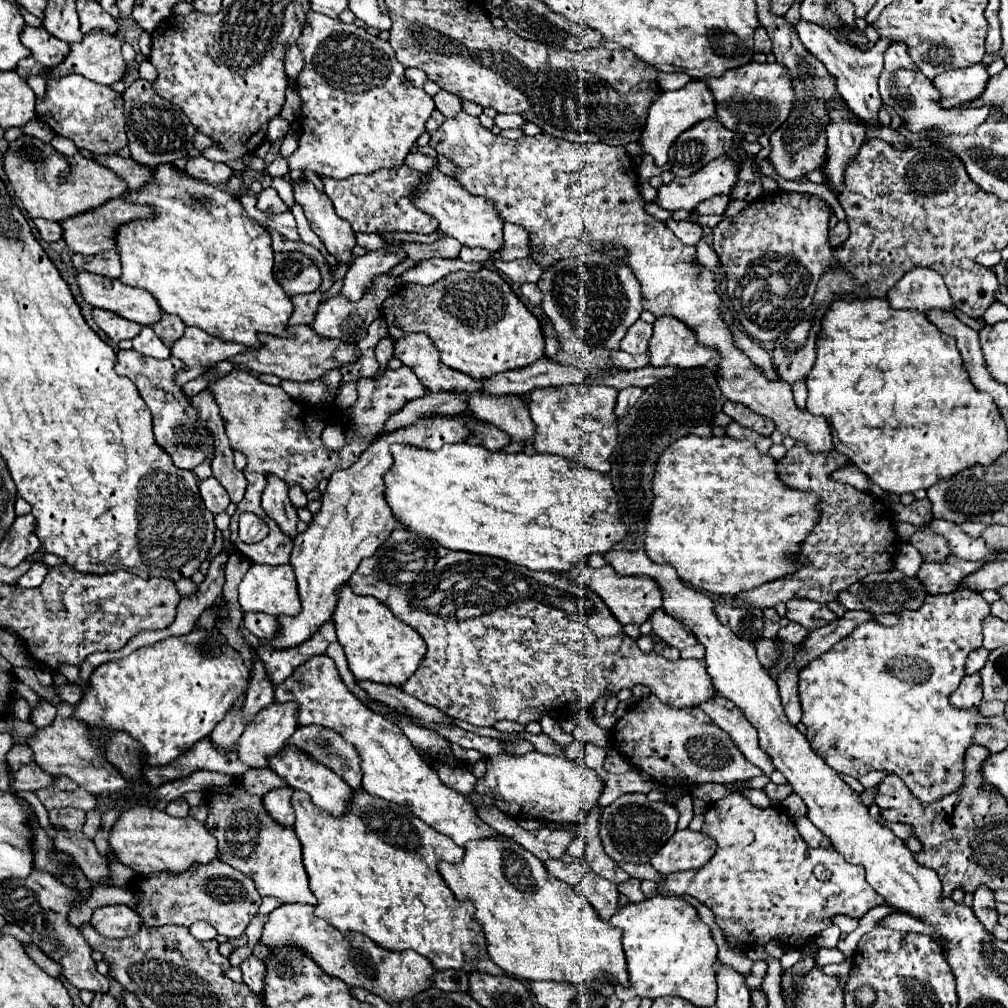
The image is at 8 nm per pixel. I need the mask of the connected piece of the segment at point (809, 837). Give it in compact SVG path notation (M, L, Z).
M807 816L797 818L795 824L797 824L797 830L799 830L801 838L809 846L813 846L813 848L827 848L827 846L831 846L831 842L825 838L825 834L821 834L821 830L817 830L817 826L813 826L813 822Z

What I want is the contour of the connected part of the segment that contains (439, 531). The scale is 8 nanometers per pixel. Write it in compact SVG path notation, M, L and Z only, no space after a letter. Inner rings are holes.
M457 442L457 444L445 444L441 450L423 450L417 446L407 446L407 444L393 444L393 466L389 474L385 474L385 500L391 506L393 516L397 518L399 526L405 530L415 532L417 536L429 538L449 550L463 550L463 552L473 552L473 554L487 554L495 558L503 558L507 562L527 566L529 570L555 570L563 572L573 566L585 564L587 556L593 552L607 552L617 544L619 540L625 538L625 526L619 520L619 506L617 506L617 496L613 492L611 478L607 474L589 470L577 462L569 462L567 458L553 456L553 454L505 454L505 452L491 452L483 446L473 446L467 442Z

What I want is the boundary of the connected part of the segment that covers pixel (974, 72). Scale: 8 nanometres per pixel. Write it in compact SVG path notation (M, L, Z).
M977 64L965 70L949 70L945 74L939 74L931 82L941 94L939 104L943 108L953 108L981 96L987 80L989 80L987 68L983 64Z

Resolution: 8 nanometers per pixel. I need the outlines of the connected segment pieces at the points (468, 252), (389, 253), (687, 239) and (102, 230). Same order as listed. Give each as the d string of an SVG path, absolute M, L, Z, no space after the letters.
M461 248L461 254L459 258L463 262L485 262L493 256L493 252L485 250L485 248Z
M393 244L387 246L385 250L367 252L365 256L355 258L343 278L343 288L339 294L351 302L357 302L359 298L363 298L363 294L377 276L387 274L395 264L399 264L405 258L407 254Z
M667 220L669 228L673 230L673 234L683 242L683 244L689 244L689 246L695 246L699 242L699 238L703 236L703 230L699 224L691 222L691 220L681 220L681 222L675 222L675 220Z
M123 198L105 202L103 206L97 206L89 212L83 214L75 214L63 222L59 222L63 226L63 240L69 246L71 252L79 252L79 254L97 254L103 250L111 250L113 248L113 234L117 230L119 224L125 224L133 218L151 218L153 216L153 208L149 206L139 206L139 204L131 204L125 202Z

